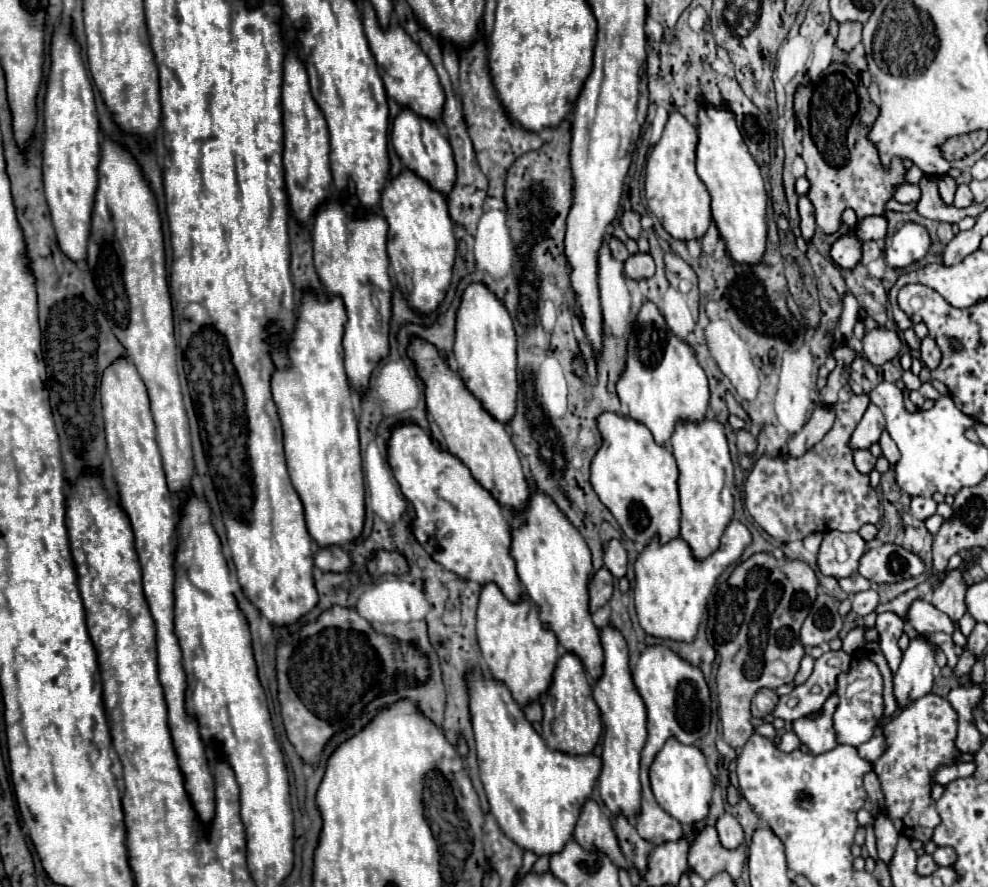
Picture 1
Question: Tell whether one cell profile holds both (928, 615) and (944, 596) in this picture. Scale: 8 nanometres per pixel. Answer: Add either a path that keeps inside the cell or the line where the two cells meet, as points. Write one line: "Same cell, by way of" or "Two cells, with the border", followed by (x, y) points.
Two cells, with the border (928, 598), (930, 602), (933, 604), (933, 607), (936, 607), (939, 611), (942, 611), (943, 613), (949, 615), (949, 617), (956, 624), (958, 624)

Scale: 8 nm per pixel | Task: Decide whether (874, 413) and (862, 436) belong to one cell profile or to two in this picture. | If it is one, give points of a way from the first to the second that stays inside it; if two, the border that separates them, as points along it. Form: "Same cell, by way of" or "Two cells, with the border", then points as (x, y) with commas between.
Same cell, by way of (865, 425)

